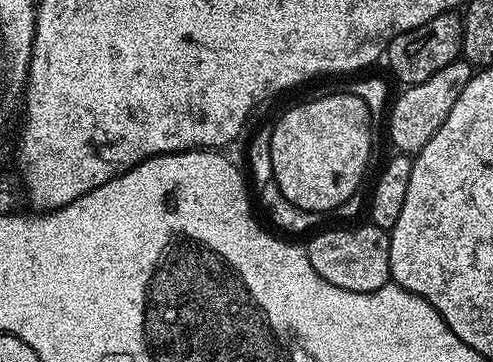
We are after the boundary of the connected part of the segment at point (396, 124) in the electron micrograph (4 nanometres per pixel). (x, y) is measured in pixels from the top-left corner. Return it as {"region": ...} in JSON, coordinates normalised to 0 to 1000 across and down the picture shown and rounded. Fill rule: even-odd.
{"region":[[[927,163],[897,185],[897,196],[880,196],[872,218],[809,249],[811,271],[793,282],[783,337],[787,334],[787,367],[795,376],[797,395],[811,409],[805,414],[813,425],[842,428],[856,406],[864,406],[864,395],[872,395],[880,362],[888,362],[888,351],[905,340],[905,318],[913,318],[921,285],[929,285],[929,262],[937,262],[945,229],[953,229],[959,199],[961,182],[955,174]]]}

